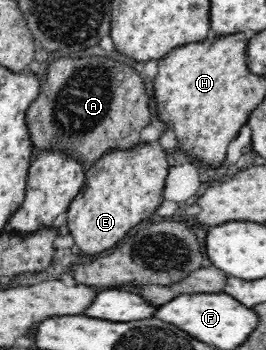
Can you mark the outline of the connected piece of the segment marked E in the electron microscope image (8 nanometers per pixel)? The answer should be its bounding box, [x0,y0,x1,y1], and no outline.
[67,140,168,256]

